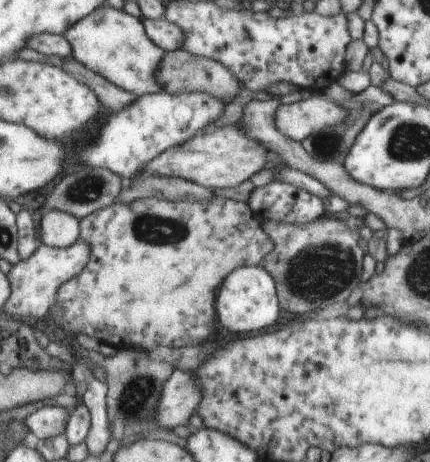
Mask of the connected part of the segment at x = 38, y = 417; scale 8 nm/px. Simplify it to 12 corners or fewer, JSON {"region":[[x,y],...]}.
{"region":[[44,405],[24,424],[39,440],[65,434],[72,409]]}

